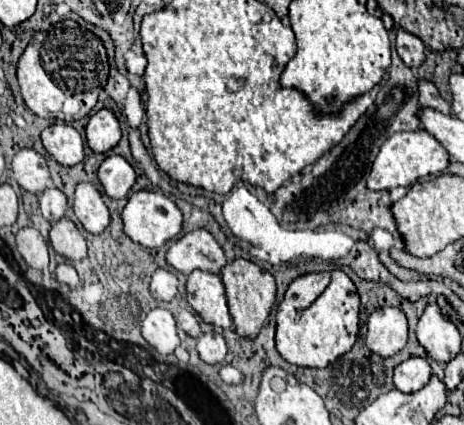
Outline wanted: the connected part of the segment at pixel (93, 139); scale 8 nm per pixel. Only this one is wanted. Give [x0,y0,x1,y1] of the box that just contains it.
[85,109,121,153]

